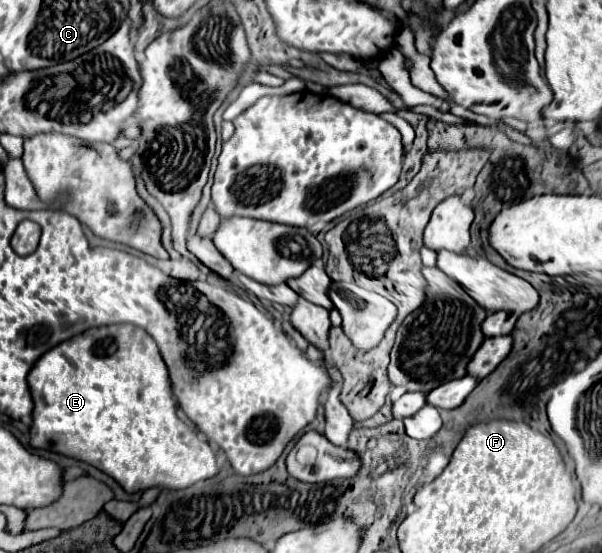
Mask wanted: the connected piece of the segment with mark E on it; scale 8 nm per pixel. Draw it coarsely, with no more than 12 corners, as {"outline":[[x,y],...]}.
{"outline":[[89,329],[29,373],[31,447],[127,493],[221,469],[155,341]]}

